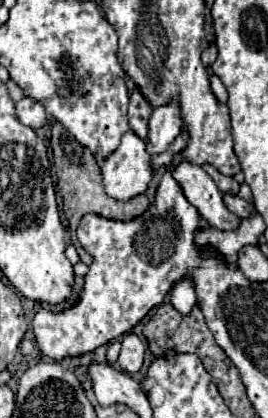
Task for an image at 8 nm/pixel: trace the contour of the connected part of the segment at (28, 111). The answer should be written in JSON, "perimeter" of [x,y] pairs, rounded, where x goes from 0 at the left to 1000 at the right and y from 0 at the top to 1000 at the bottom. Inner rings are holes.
{"perimeter":[[[90,232],[82,242],[60,246],[60,270],[75,294],[119,304],[119,309],[149,309],[172,299],[172,266],[164,251],[149,242],[127,242],[119,232]]]}

